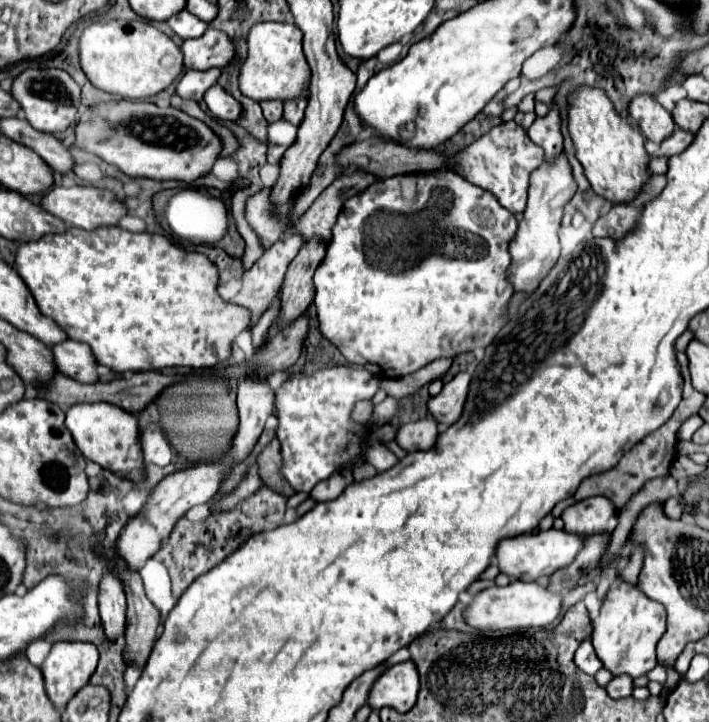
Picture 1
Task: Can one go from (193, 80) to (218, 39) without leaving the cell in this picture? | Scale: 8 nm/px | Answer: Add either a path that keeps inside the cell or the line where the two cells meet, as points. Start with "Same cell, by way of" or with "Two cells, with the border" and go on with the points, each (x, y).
Two cells, with the border (186, 68), (190, 68), (191, 70), (202, 71), (207, 71), (208, 69), (213, 68), (220, 68), (222, 70)

